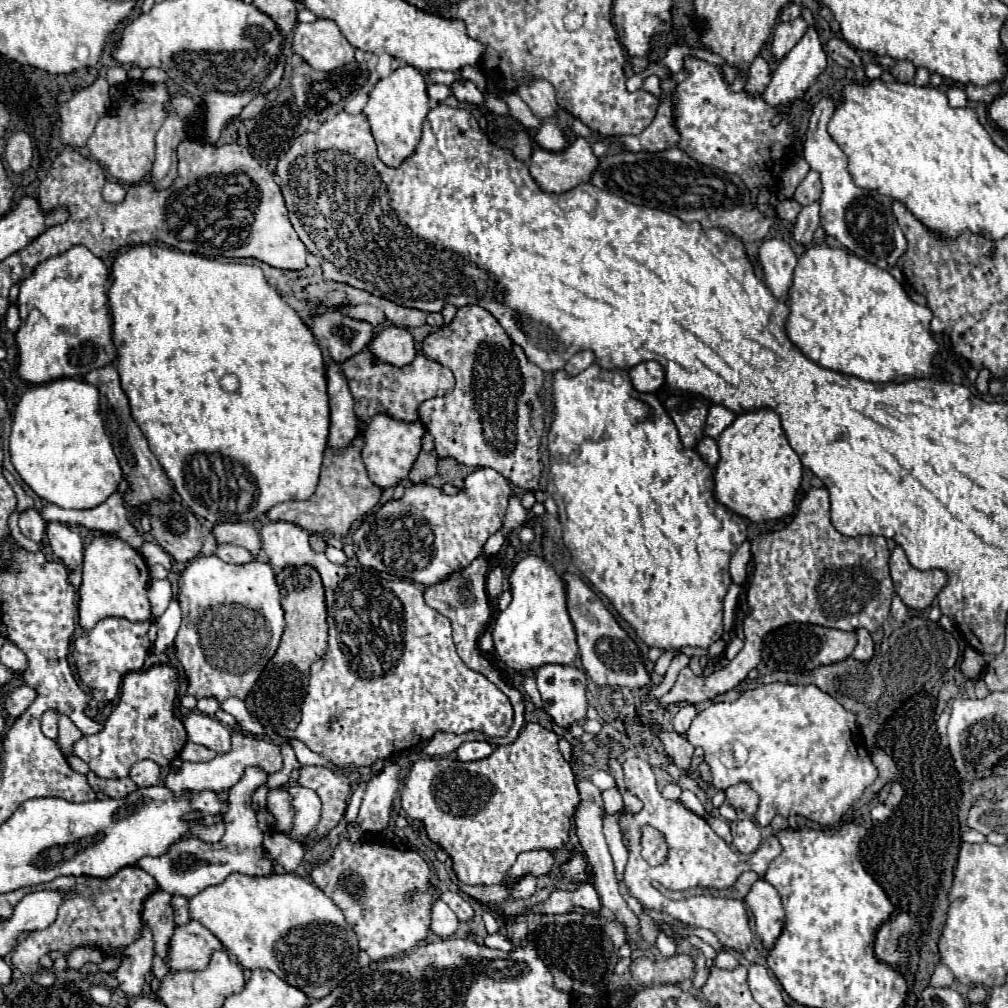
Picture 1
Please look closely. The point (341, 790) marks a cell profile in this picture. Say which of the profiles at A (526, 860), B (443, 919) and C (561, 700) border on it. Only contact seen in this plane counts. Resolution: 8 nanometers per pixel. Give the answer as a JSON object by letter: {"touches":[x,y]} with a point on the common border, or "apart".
{"A":"apart","B":"apart","C":"apart"}

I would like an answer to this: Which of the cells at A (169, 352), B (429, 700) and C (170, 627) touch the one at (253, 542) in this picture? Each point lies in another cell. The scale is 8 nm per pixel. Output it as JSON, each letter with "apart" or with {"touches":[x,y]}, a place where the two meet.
{"A":{"touches":[232,522]},"B":{"touches":[261,541]},"C":"apart"}

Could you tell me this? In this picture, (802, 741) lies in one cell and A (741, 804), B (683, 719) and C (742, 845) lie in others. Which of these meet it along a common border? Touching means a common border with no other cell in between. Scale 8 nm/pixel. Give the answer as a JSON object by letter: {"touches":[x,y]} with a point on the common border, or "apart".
{"A":{"touches":[751,788]},"B":{"touches":[689,725]},"C":{"touches":[757,825]}}

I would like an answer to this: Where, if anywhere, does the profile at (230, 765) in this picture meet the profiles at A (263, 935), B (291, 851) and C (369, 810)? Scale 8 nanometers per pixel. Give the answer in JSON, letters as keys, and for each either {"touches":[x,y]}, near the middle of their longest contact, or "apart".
{"A":"apart","B":"apart","C":"apart"}

